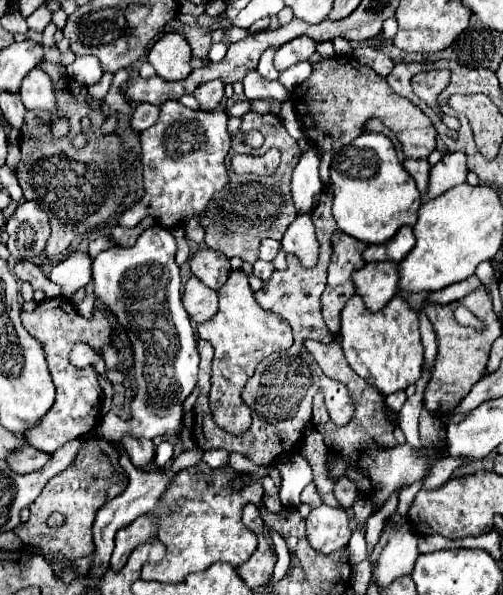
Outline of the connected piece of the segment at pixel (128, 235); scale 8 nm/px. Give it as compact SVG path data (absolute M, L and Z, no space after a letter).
M154 217L144 219L142 223L138 223L138 225L132 227L132 229L124 229L124 227L116 225L116 227L114 227L114 233L112 233L112 241L120 247L130 247L130 245L136 243L136 239L138 239L146 229L150 229L150 227L154 227L154 225L158 225L158 221L156 221Z

